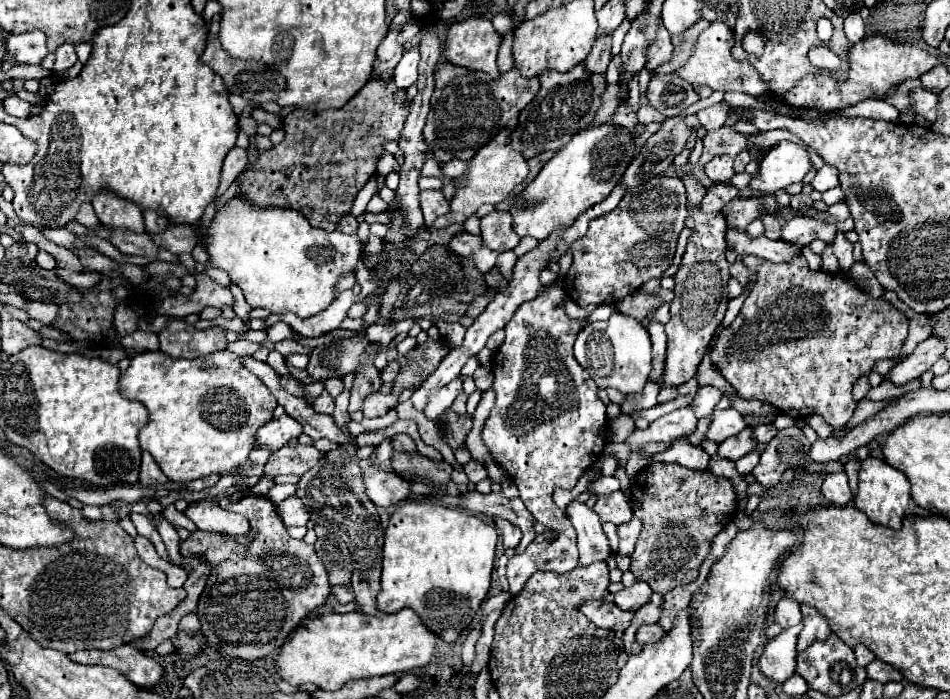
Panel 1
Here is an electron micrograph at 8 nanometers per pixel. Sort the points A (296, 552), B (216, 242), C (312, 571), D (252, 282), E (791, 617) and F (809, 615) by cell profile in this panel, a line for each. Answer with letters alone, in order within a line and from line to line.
A C
B D
E
F

